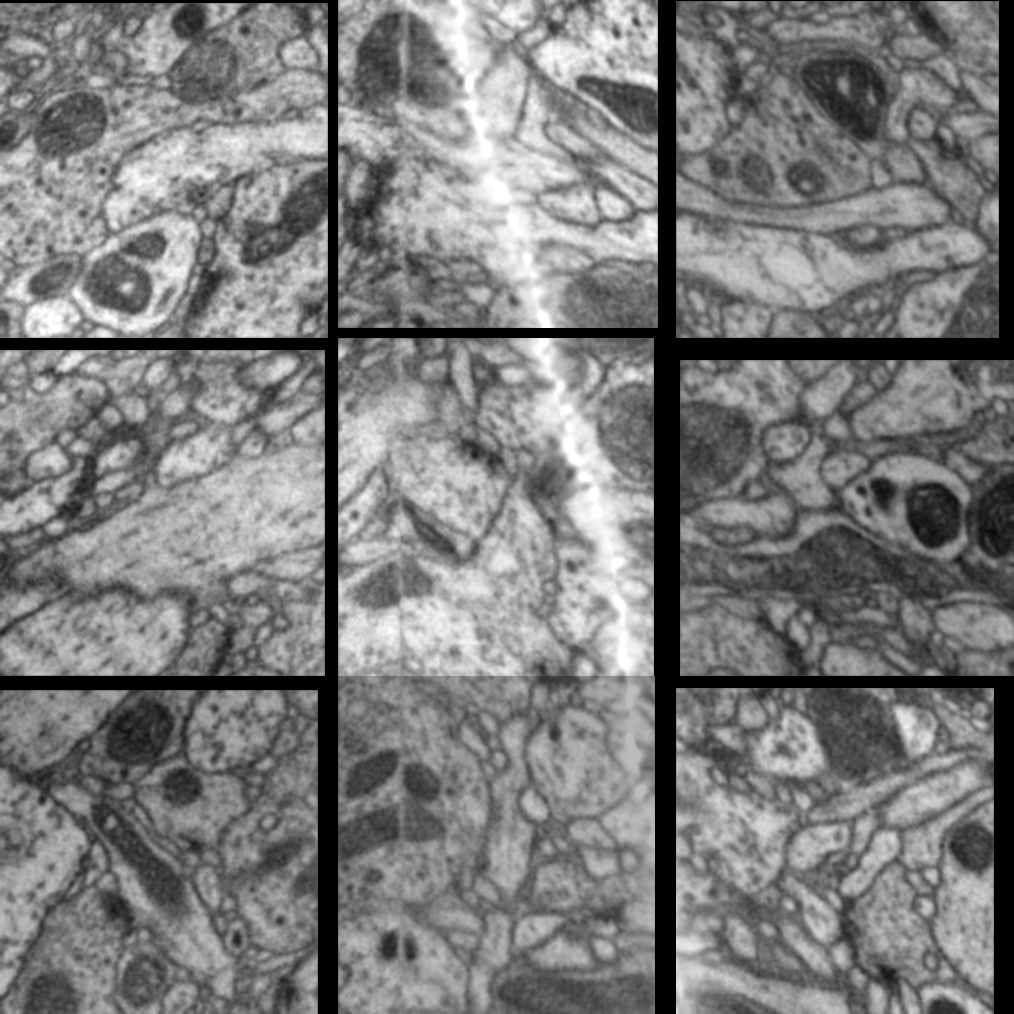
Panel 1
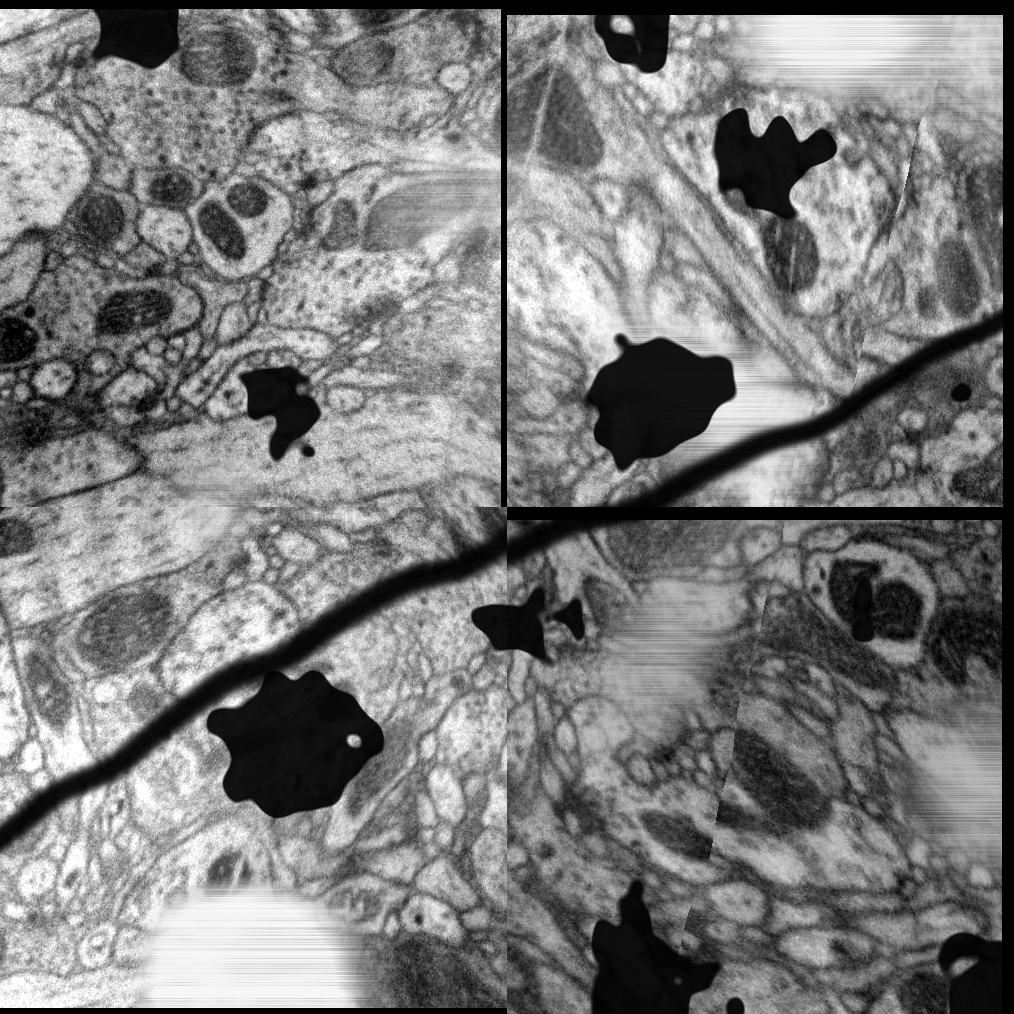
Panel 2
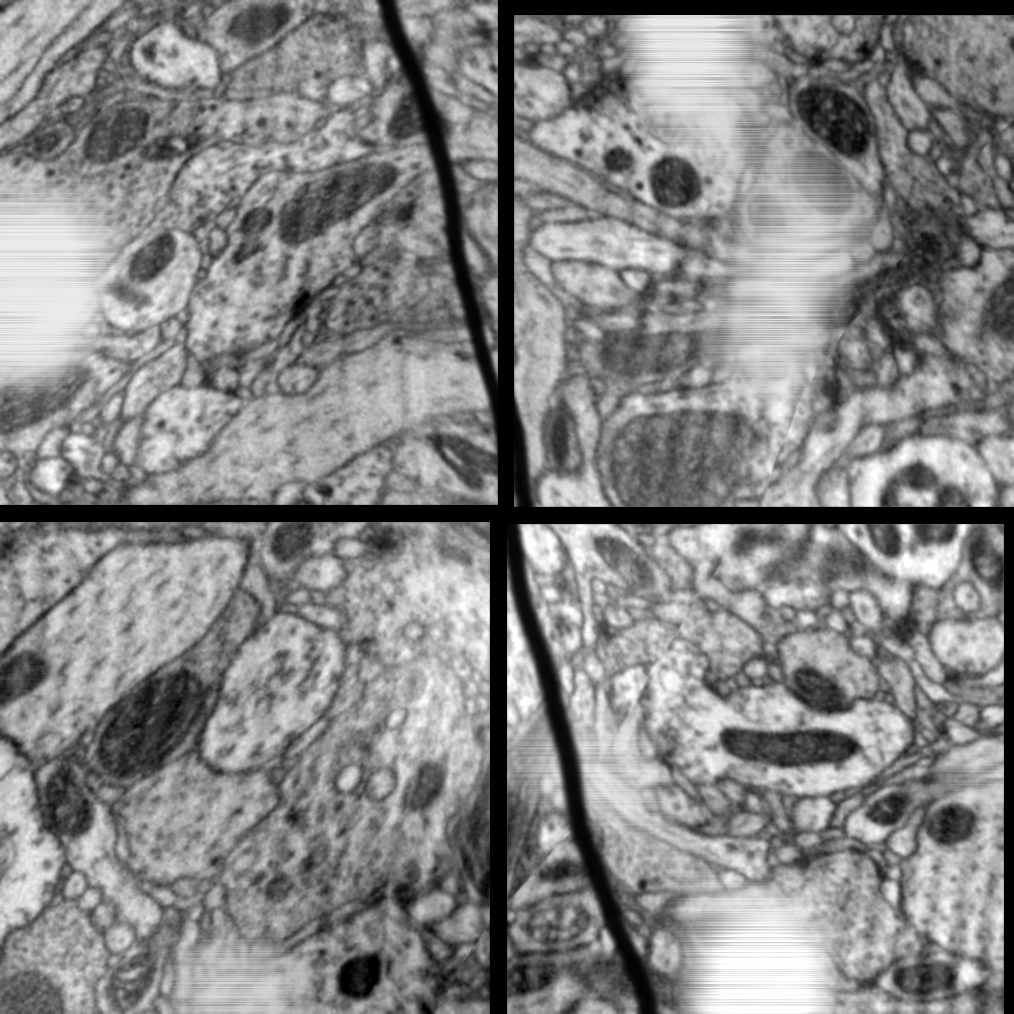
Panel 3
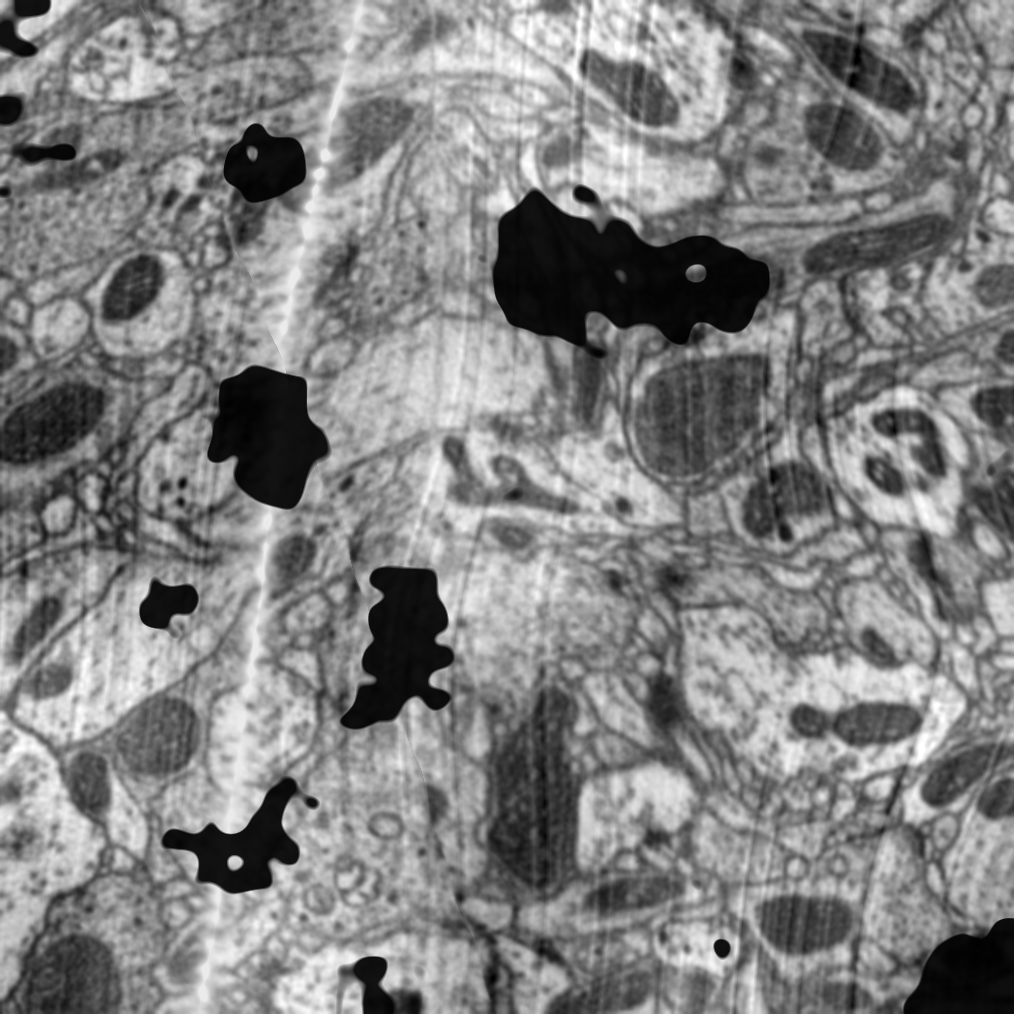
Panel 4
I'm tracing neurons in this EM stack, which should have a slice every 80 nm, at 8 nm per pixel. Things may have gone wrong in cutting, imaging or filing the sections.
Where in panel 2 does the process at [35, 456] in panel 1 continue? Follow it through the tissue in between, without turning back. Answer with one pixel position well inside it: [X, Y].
[168, 379]

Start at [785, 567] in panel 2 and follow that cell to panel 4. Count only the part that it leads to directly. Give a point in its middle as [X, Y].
[817, 449]

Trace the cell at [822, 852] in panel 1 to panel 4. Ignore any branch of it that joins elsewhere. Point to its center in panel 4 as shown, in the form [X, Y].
[881, 788]

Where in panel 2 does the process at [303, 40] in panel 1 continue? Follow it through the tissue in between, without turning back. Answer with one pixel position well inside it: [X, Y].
[457, 79]

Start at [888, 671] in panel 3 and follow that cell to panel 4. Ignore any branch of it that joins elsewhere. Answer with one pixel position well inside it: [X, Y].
[966, 663]

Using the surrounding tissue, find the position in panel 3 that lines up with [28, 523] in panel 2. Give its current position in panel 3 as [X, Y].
[14, 668]

